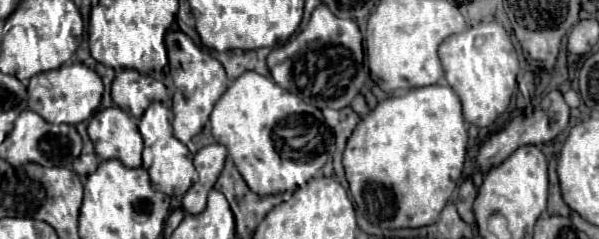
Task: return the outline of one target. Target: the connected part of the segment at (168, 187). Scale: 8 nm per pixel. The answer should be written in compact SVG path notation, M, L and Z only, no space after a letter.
M152 102L144 116L140 118L140 134L144 140L142 150L142 168L150 174L150 182L154 182L154 190L162 190L168 196L184 196L186 190L198 180L198 172L192 164L192 154L180 140L172 134L170 110L162 102Z

